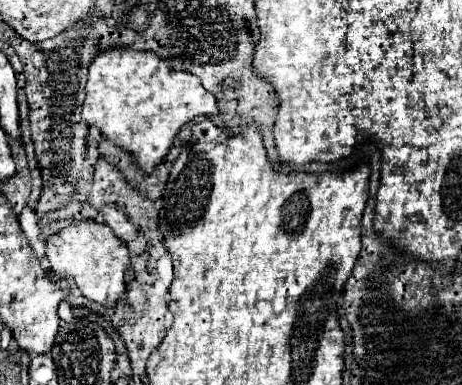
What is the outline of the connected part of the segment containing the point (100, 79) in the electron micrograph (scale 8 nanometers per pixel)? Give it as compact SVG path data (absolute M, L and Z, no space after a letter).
M107 49L99 53L89 65L89 79L87 79L87 97L83 101L81 117L89 127L97 127L111 143L125 149L135 165L145 173L151 175L153 169L163 161L163 157L173 147L173 141L181 127L195 117L209 113L217 113L215 97L203 89L199 79L187 71L173 71L161 57L143 51L131 49Z

